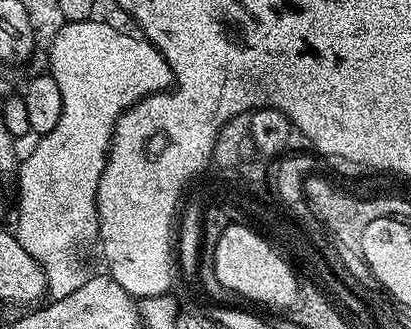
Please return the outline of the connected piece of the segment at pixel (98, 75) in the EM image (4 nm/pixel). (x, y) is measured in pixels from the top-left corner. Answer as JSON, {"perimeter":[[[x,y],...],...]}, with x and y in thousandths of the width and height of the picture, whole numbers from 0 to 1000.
{"perimeter":[[[226,55],[192,70],[153,67],[151,85],[134,100],[122,131],[117,225],[146,264],[146,368],[136,368],[136,392],[127,392],[127,404],[90,426],[92,438],[75,453],[73,474],[56,495],[51,486],[39,520],[46,641],[39,723],[54,754],[119,827],[117,897],[124,912],[153,909],[204,857],[202,839],[170,827],[170,784],[180,775],[178,751],[207,714],[226,717],[238,699],[238,553],[258,498],[277,371],[324,313],[338,313],[382,277],[406,274],[423,249],[409,185],[355,116],[333,103],[304,106],[297,94],[275,94],[258,70],[229,67]]]}

